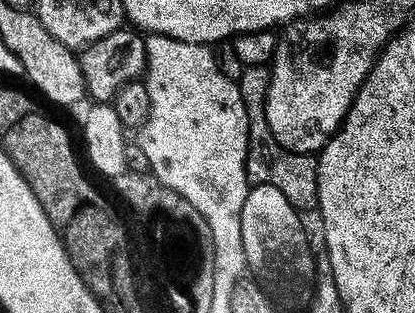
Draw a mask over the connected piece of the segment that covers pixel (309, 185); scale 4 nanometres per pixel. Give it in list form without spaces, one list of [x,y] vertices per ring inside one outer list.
[[[269,66],[265,67],[242,67],[240,73],[242,76],[237,76],[236,82],[240,89],[240,97],[244,97],[244,109],[248,113],[248,153],[246,154],[246,177],[251,184],[259,183],[260,185],[276,185],[276,189],[280,189],[280,193],[284,193],[284,197],[288,197],[288,201],[293,207],[299,209],[305,209],[305,207],[311,207],[311,209],[318,206],[318,161],[313,154],[303,153],[301,151],[288,151],[285,147],[280,145],[280,141],[276,141],[276,137],[272,137],[272,129],[268,125],[266,120],[266,99],[270,96],[270,80],[272,78],[272,71]]]

